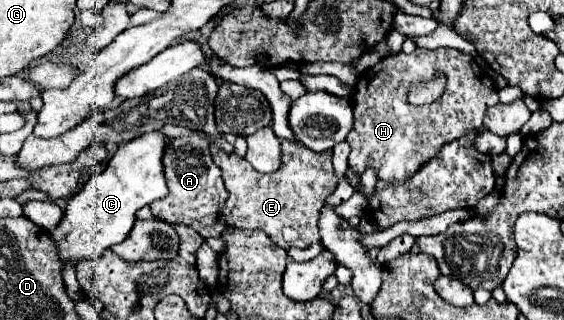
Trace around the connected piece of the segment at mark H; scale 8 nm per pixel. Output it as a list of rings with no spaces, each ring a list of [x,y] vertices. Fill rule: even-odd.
[[[440,47],[434,51],[416,49],[410,55],[406,55],[406,53],[388,55],[388,57],[380,59],[374,67],[362,71],[358,75],[358,83],[354,85],[354,93],[350,97],[350,103],[354,109],[354,125],[352,125],[352,131],[348,133],[348,139],[346,139],[346,143],[350,145],[350,159],[348,159],[350,167],[358,175],[362,175],[362,171],[366,167],[374,167],[378,171],[378,179],[406,181],[424,163],[428,163],[432,157],[436,157],[442,143],[450,143],[462,135],[470,135],[474,131],[480,131],[482,117],[484,117],[486,109],[498,103],[498,89],[494,87],[492,77],[480,69],[480,65],[474,61],[474,57],[470,57],[458,49],[452,49],[452,47]],[[436,71],[444,71],[448,77],[444,95],[436,103],[430,103],[424,107],[410,105],[406,101],[410,85],[416,81],[426,81],[426,79],[434,77]]]

